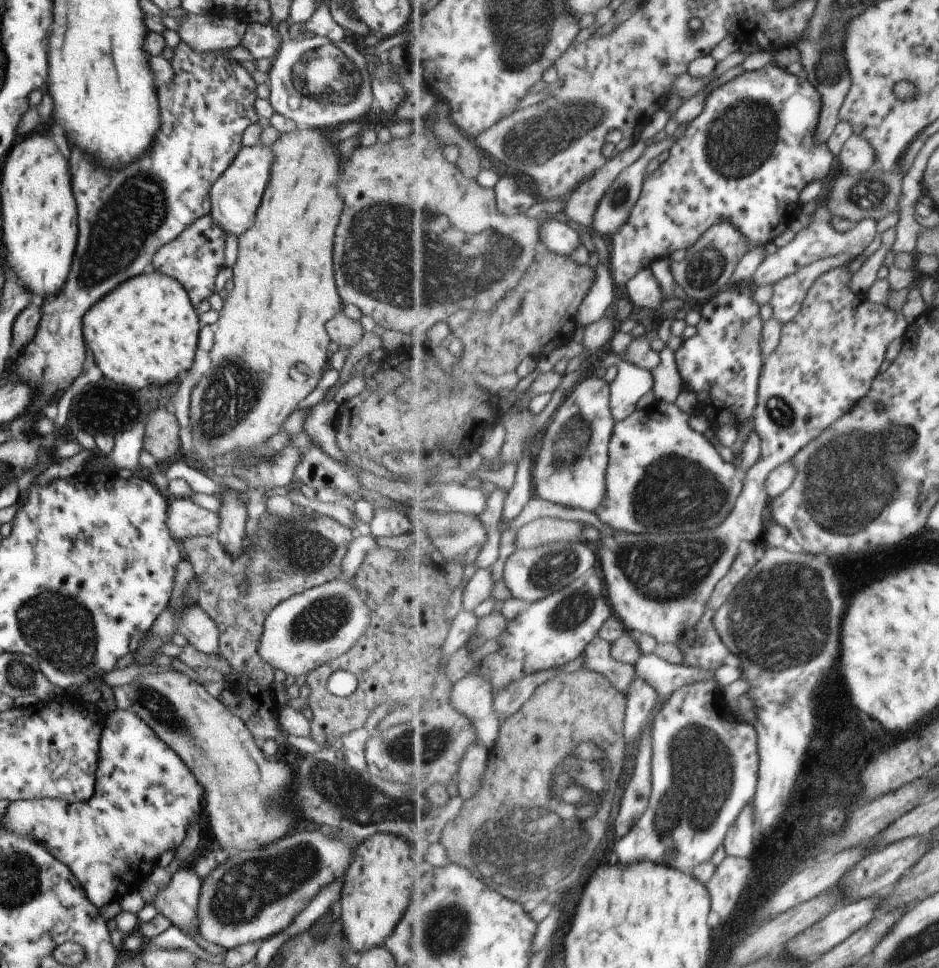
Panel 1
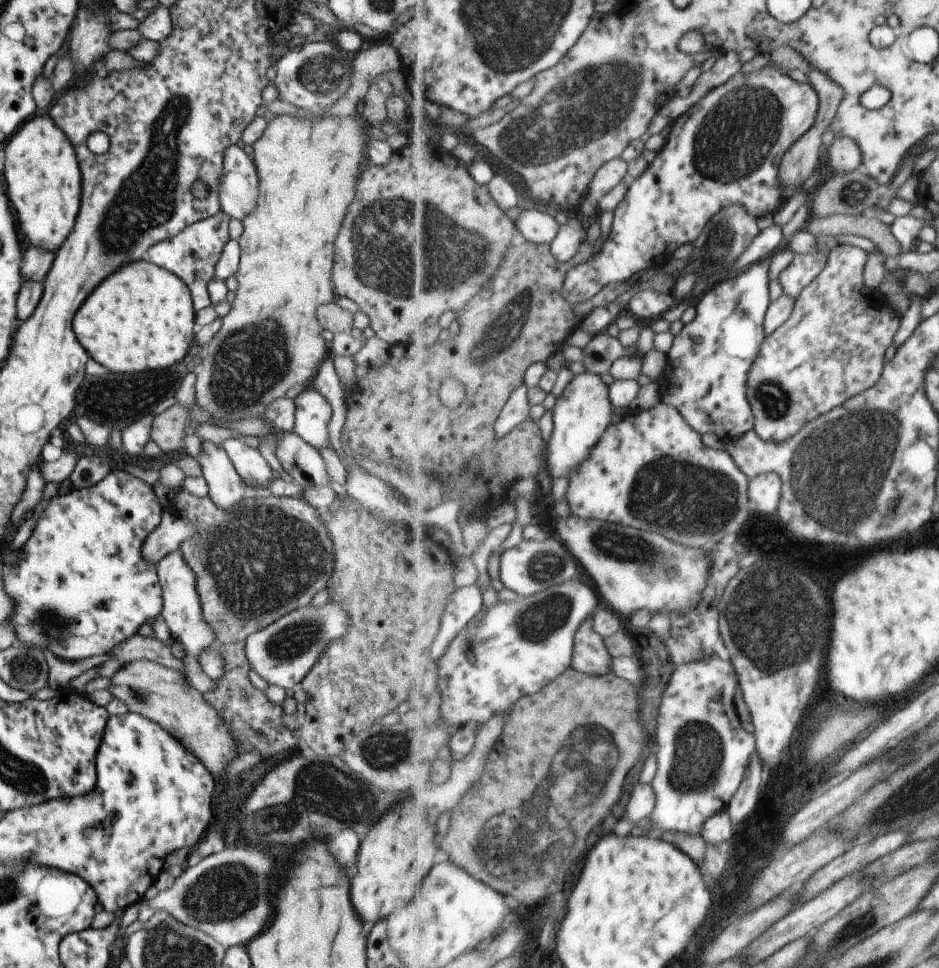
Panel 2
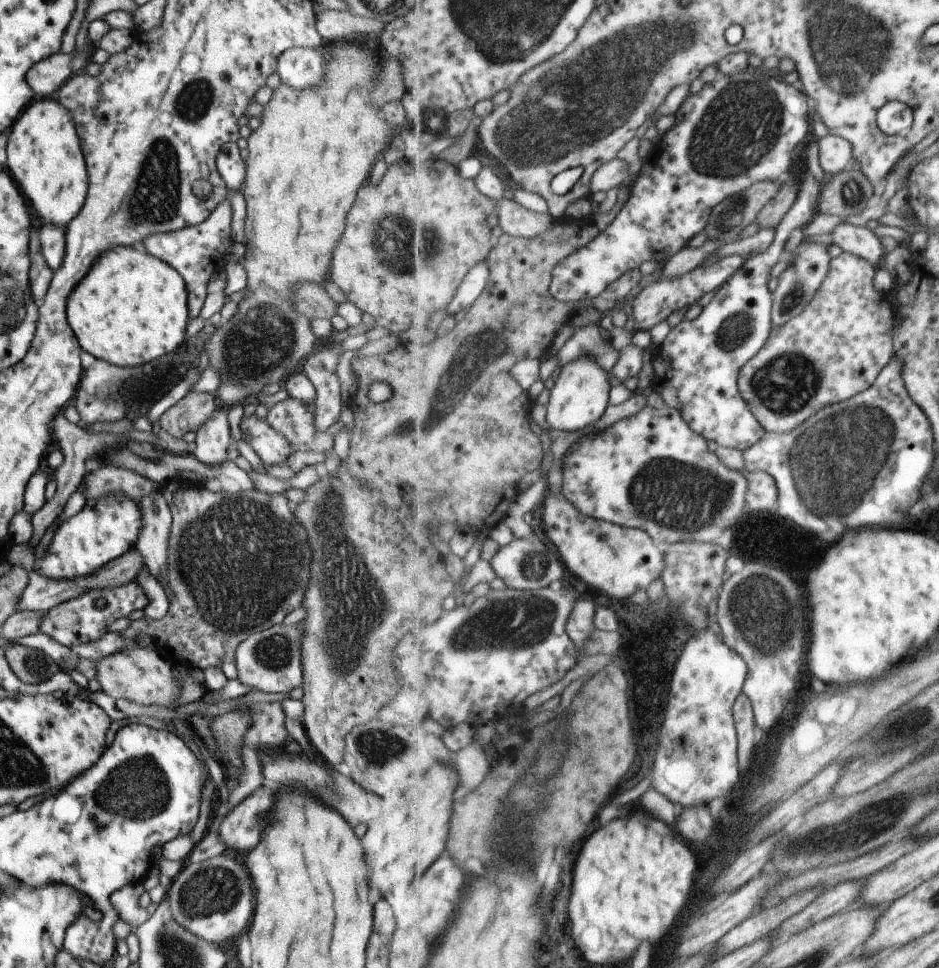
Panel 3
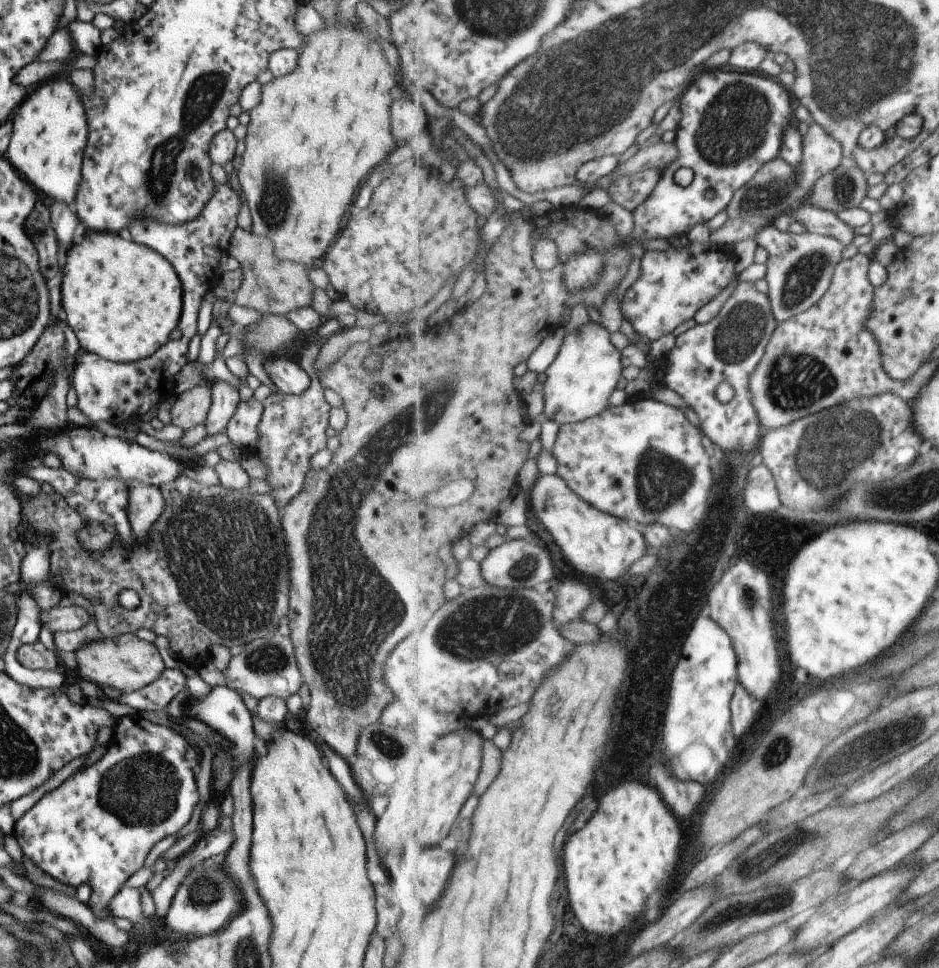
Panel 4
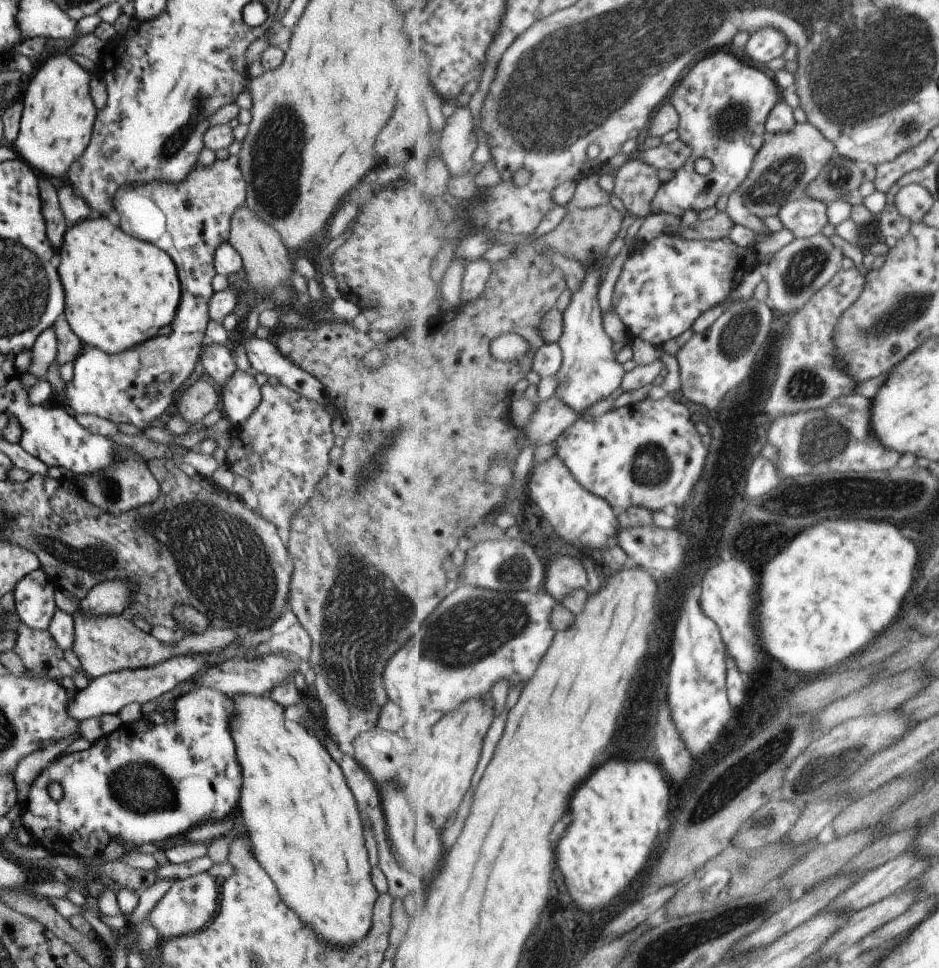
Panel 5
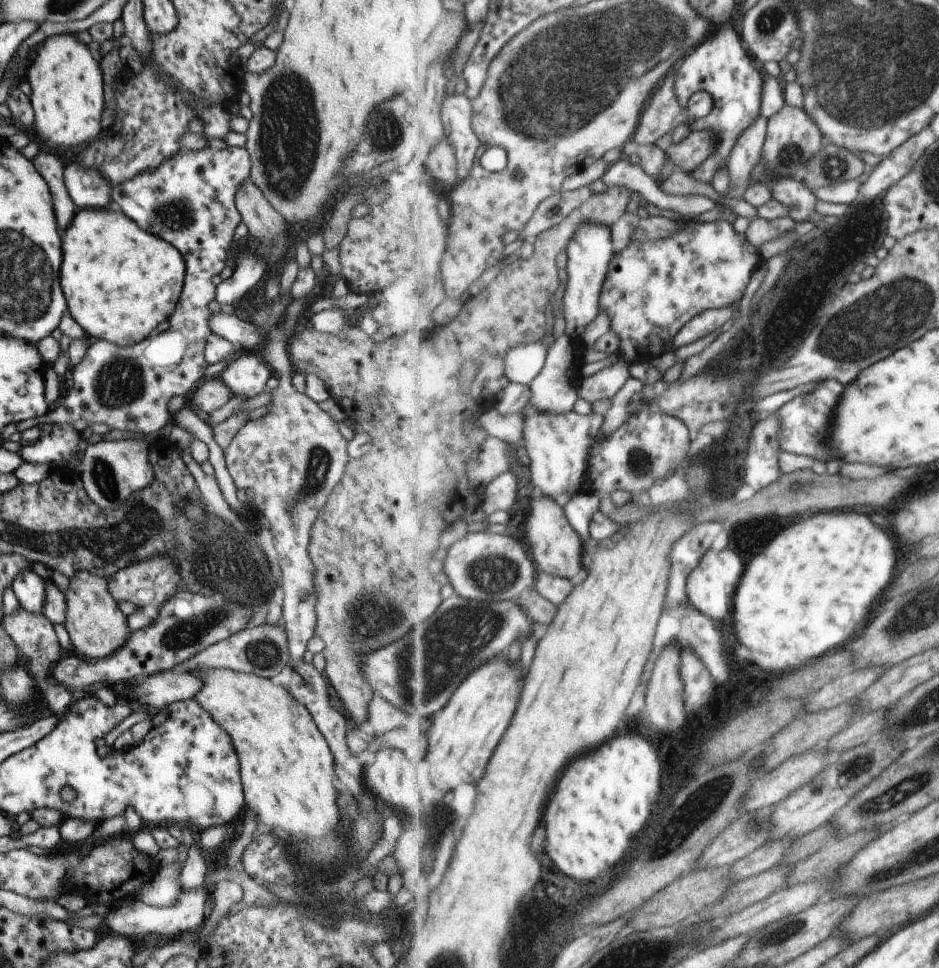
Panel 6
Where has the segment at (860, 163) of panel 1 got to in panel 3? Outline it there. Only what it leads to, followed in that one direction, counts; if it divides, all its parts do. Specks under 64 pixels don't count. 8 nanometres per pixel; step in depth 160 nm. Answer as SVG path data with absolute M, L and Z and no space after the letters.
M831 133L819 138L818 150L823 172L832 176L848 169L855 159L853 145L846 138Z

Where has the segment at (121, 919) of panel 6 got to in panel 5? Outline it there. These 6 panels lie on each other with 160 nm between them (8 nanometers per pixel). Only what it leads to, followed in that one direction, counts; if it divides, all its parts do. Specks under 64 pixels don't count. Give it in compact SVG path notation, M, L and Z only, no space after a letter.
M205 871L175 881L148 914L148 923L156 930L159 940L188 935L205 928L218 909L219 884Z

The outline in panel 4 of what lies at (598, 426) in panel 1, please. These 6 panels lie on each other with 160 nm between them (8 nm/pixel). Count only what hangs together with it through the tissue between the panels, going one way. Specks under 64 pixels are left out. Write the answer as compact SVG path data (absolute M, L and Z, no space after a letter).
M589 321L574 331L566 331L555 362L545 372L547 378L543 383L543 391L546 405L543 418L555 420L560 425L575 424L596 417L610 407L612 394L616 392L621 376L624 376L621 352L611 342L611 333L601 323L593 321Z

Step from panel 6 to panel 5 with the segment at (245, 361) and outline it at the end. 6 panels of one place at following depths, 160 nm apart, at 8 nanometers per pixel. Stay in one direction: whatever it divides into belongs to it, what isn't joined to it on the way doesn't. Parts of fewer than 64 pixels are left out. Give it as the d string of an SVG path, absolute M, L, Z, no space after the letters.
M236 370L218 392L220 410L228 418L233 431L243 424L260 401L260 386L250 372Z

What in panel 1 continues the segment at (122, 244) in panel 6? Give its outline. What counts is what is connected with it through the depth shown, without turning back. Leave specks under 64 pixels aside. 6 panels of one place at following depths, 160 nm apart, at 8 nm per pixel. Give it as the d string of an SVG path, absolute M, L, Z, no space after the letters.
M156 271L139 274L137 278L129 278L115 286L105 298L93 304L81 320L82 338L86 347L93 354L96 366L102 377L114 384L129 386L133 390L145 387L156 387L163 384L172 387L175 380L184 376L190 370L194 353L197 348L197 338L201 325L198 314L190 304L183 286Z

